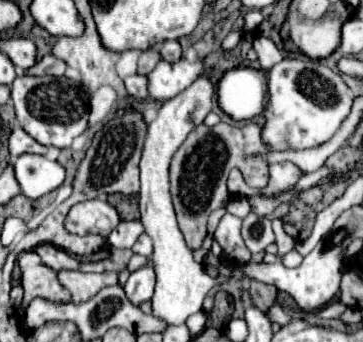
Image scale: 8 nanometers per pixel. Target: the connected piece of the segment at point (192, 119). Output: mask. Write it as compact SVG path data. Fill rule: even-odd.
M203 74L199 80L195 80L187 90L177 94L171 100L165 100L157 118L149 124L145 150L141 158L141 192L139 192L139 210L141 210L141 224L145 232L153 240L153 268L157 274L155 294L153 294L153 316L159 316L167 326L185 324L185 320L191 314L197 314L203 308L203 300L209 294L209 290L223 280L211 278L203 264L197 264L193 260L191 250L187 248L183 234L177 226L171 194L169 194L169 164L171 156L179 150L187 134L199 126L205 116L211 112L211 98L213 98L215 86L211 84L209 76Z

